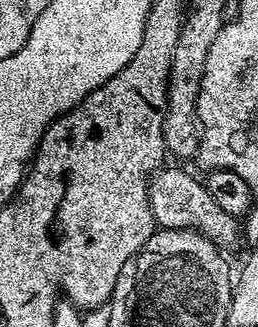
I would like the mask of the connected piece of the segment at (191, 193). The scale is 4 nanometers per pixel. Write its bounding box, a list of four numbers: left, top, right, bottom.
[146,167,240,251]

